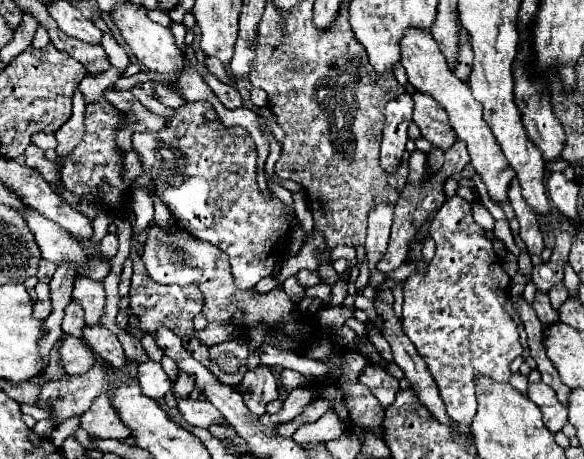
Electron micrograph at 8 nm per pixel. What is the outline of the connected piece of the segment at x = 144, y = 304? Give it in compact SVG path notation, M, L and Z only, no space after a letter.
M144 232L138 236L138 258L134 260L134 274L132 274L132 286L130 286L130 298L132 300L140 298L140 302L130 302L130 310L140 318L142 330L148 330L150 334L156 332L158 324L166 324L180 338L192 334L194 332L192 318L202 310L202 304L204 304L200 290L194 284L182 288L182 286L162 286L162 284L156 284L154 280L150 280L146 274L144 262L140 260L142 246L144 246Z

